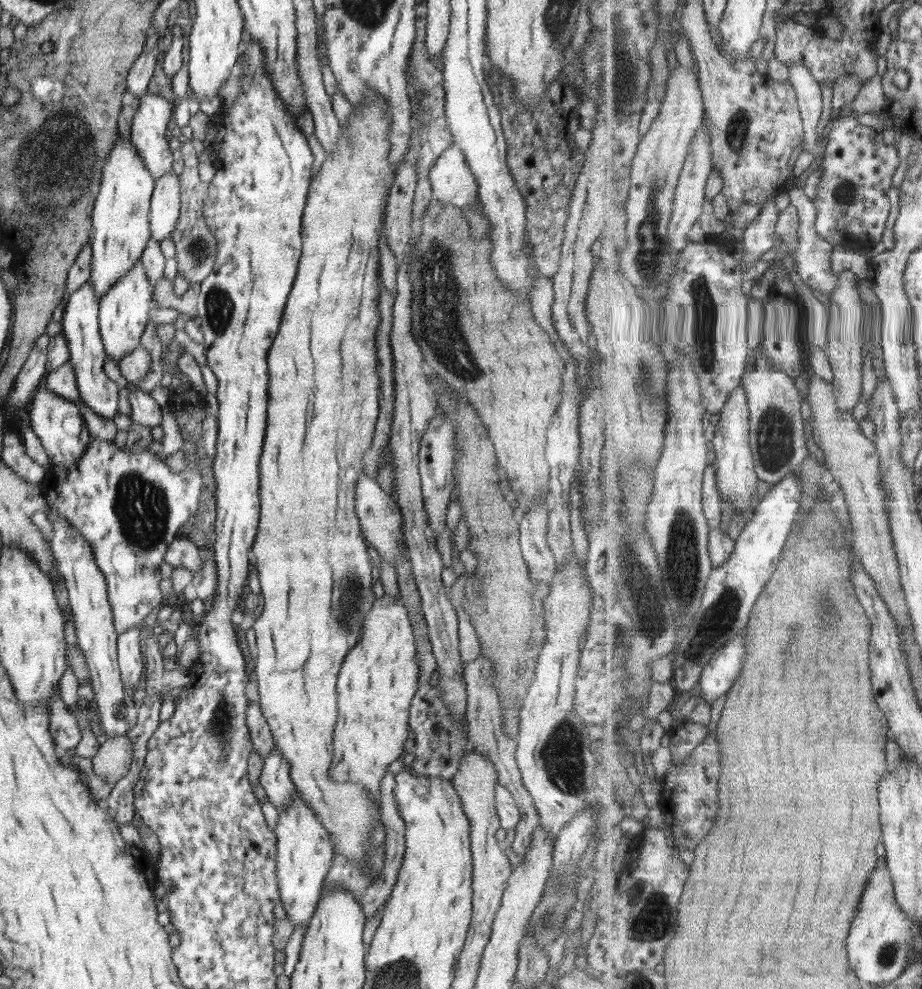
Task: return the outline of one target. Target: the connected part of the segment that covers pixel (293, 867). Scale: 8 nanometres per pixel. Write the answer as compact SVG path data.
M300 793L292 796L288 808L280 810L280 817L276 824L275 836L277 839L277 879L280 889L280 903L286 912L286 917L296 927L308 926L325 884L325 878L333 863L334 851L330 834L322 826L316 814L306 808Z

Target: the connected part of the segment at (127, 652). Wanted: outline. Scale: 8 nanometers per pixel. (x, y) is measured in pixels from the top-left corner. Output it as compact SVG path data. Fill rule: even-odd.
M141 625L127 628L117 635L117 659L124 685L136 689L140 677L144 674L144 658L141 651Z

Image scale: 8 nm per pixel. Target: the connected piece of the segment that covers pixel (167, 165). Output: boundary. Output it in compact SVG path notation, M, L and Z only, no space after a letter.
M146 91L142 96L139 96L139 104L136 112L133 114L133 121L131 124L131 139L139 155L143 158L146 168L151 172L151 175L158 180L162 175L168 171L172 171L172 150L169 145L169 131L171 127L168 122L174 112L175 103L166 98L150 94Z

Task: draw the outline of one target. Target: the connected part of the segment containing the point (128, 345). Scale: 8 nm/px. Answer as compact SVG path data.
M142 261L136 264L121 279L112 284L106 296L99 302L99 328L106 358L116 364L140 347L141 337L149 321L149 312L154 308L153 288L145 273Z

